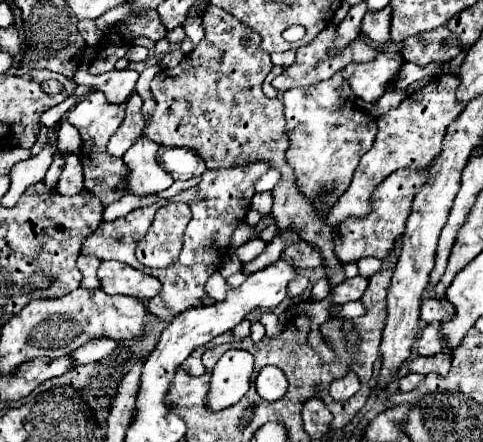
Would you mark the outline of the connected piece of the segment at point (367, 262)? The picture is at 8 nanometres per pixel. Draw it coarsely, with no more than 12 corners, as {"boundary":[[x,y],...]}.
{"boundary":[[378,258],[358,262],[360,276],[372,278],[380,270]]}

